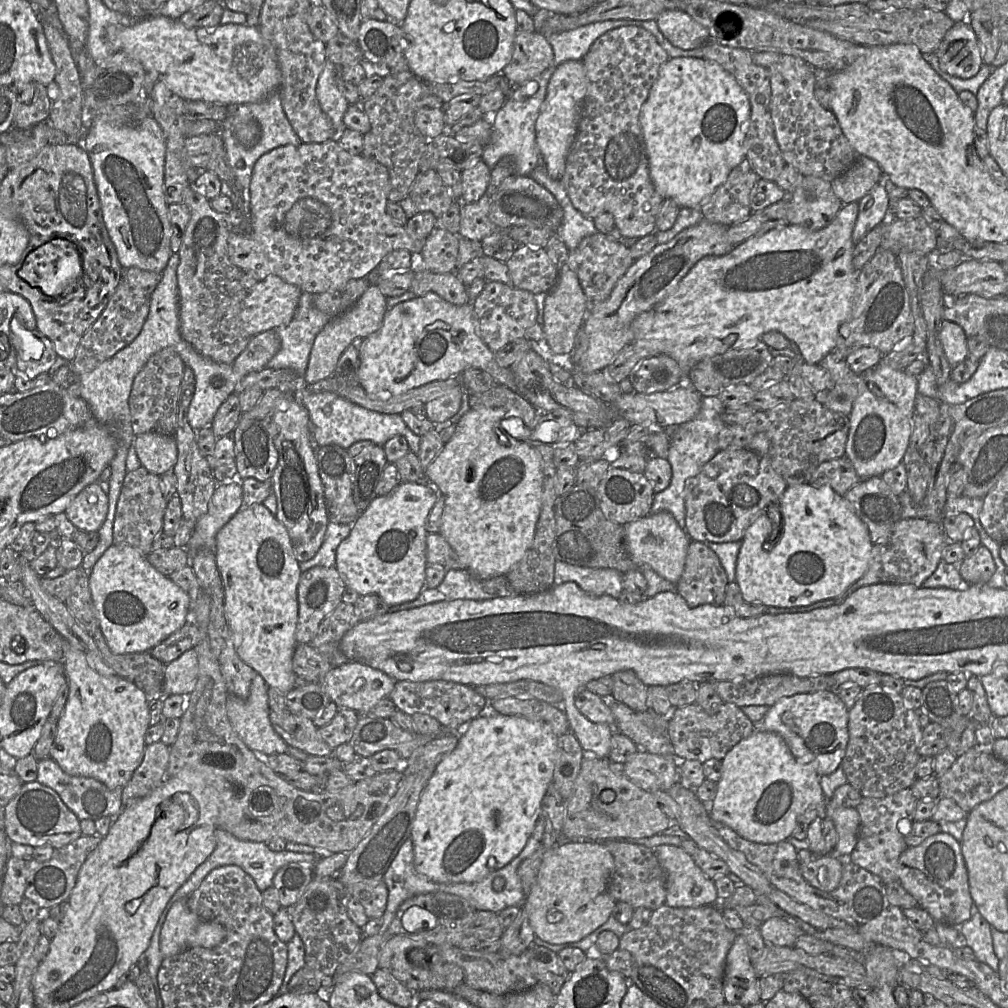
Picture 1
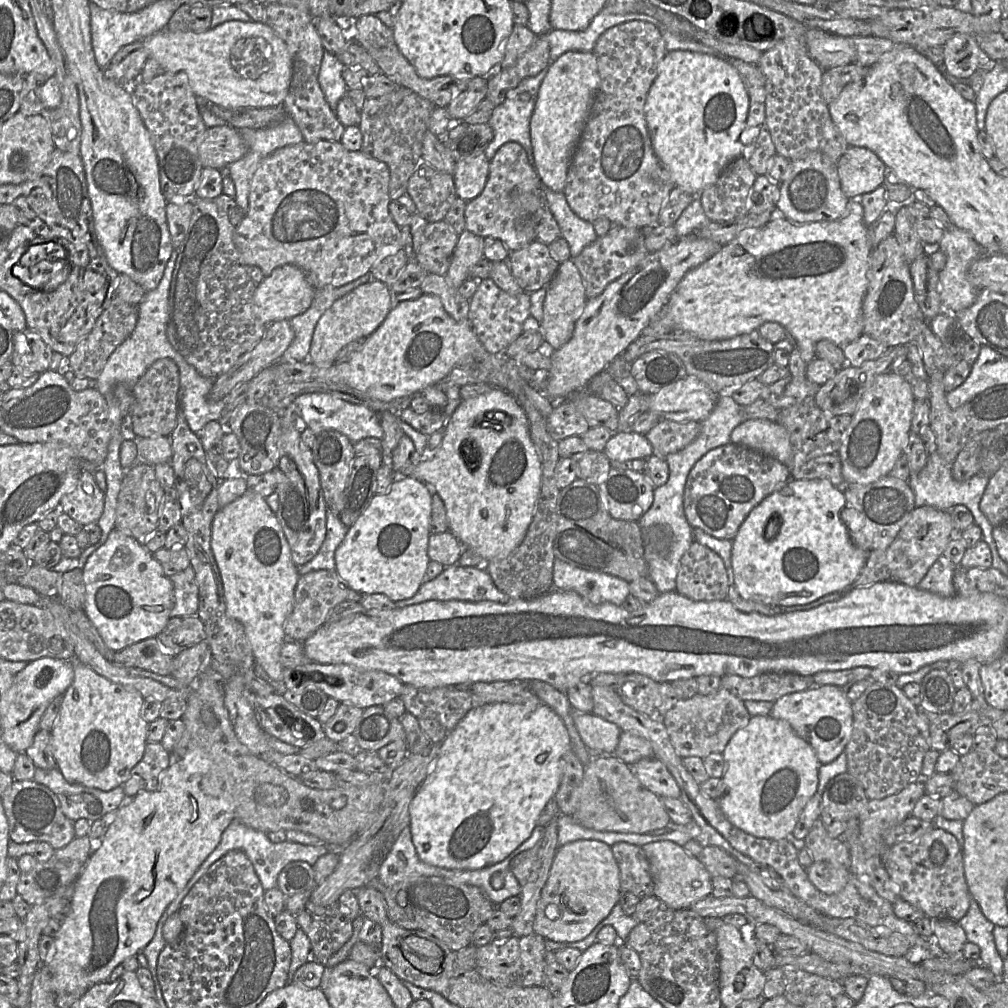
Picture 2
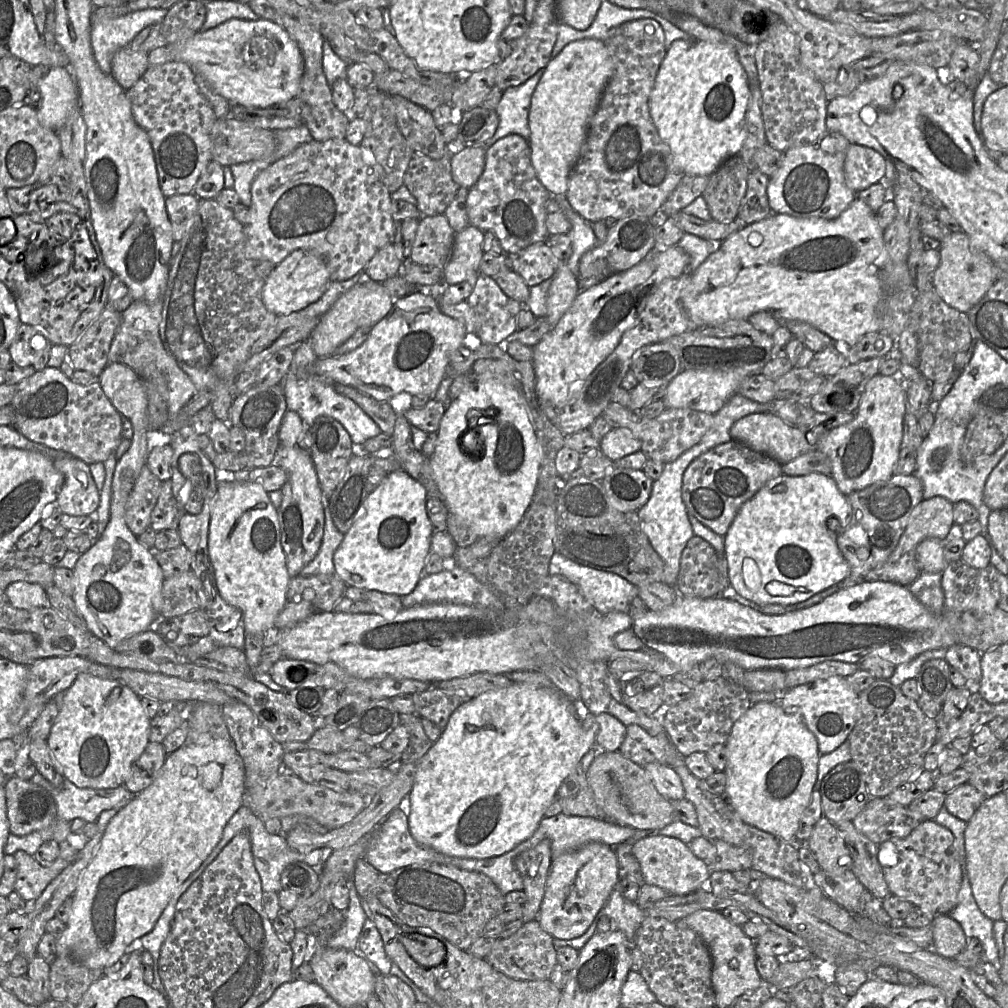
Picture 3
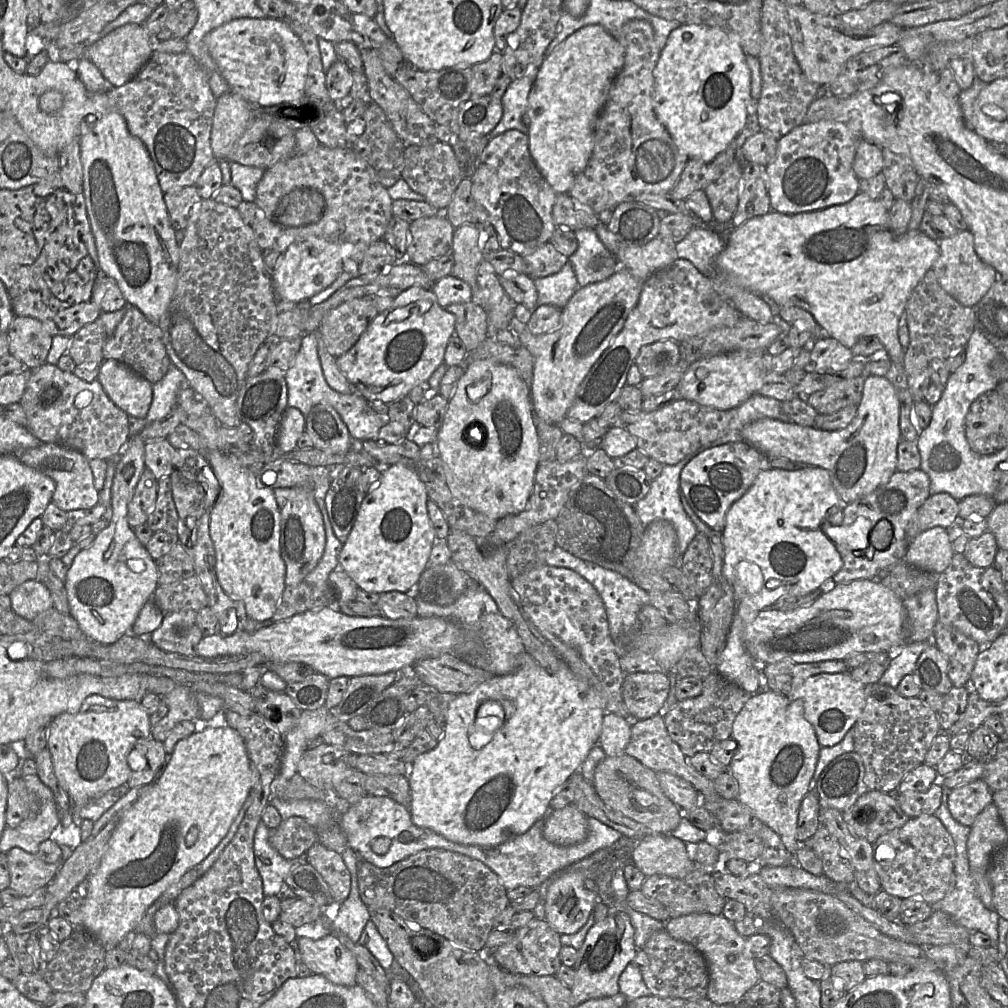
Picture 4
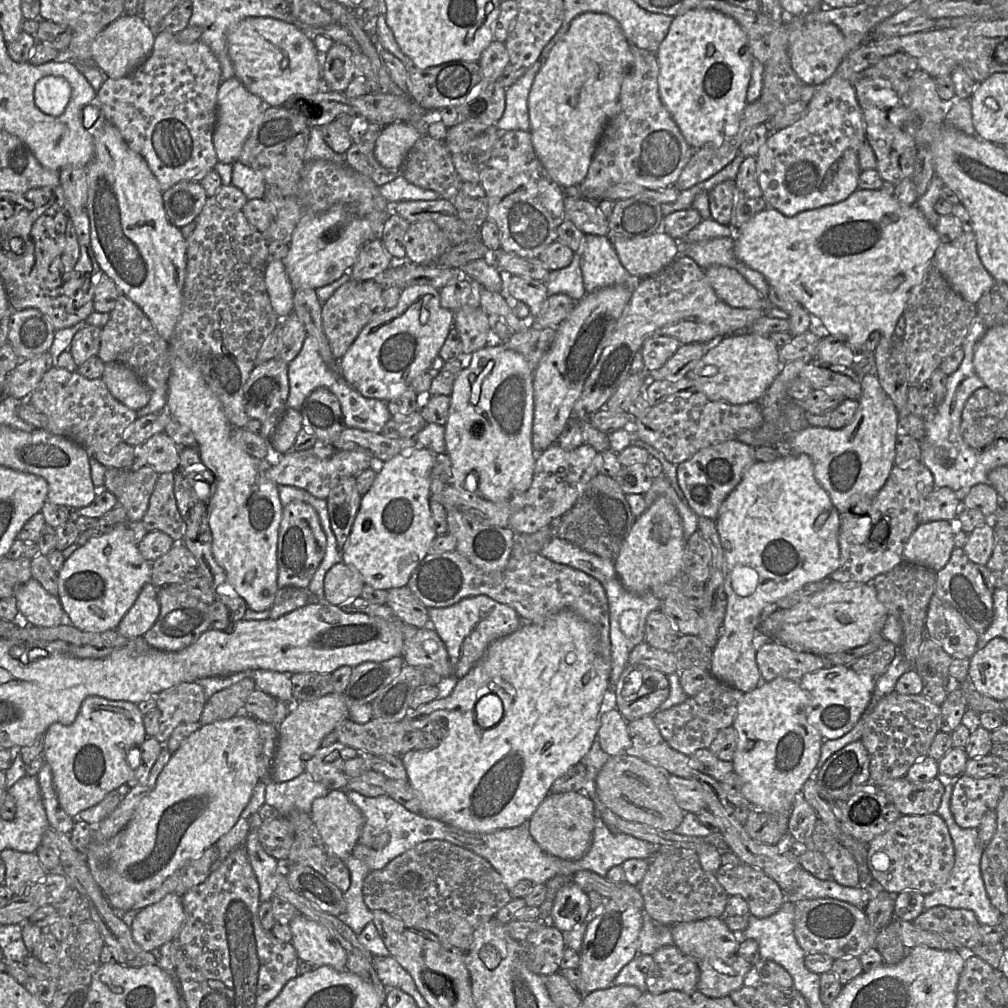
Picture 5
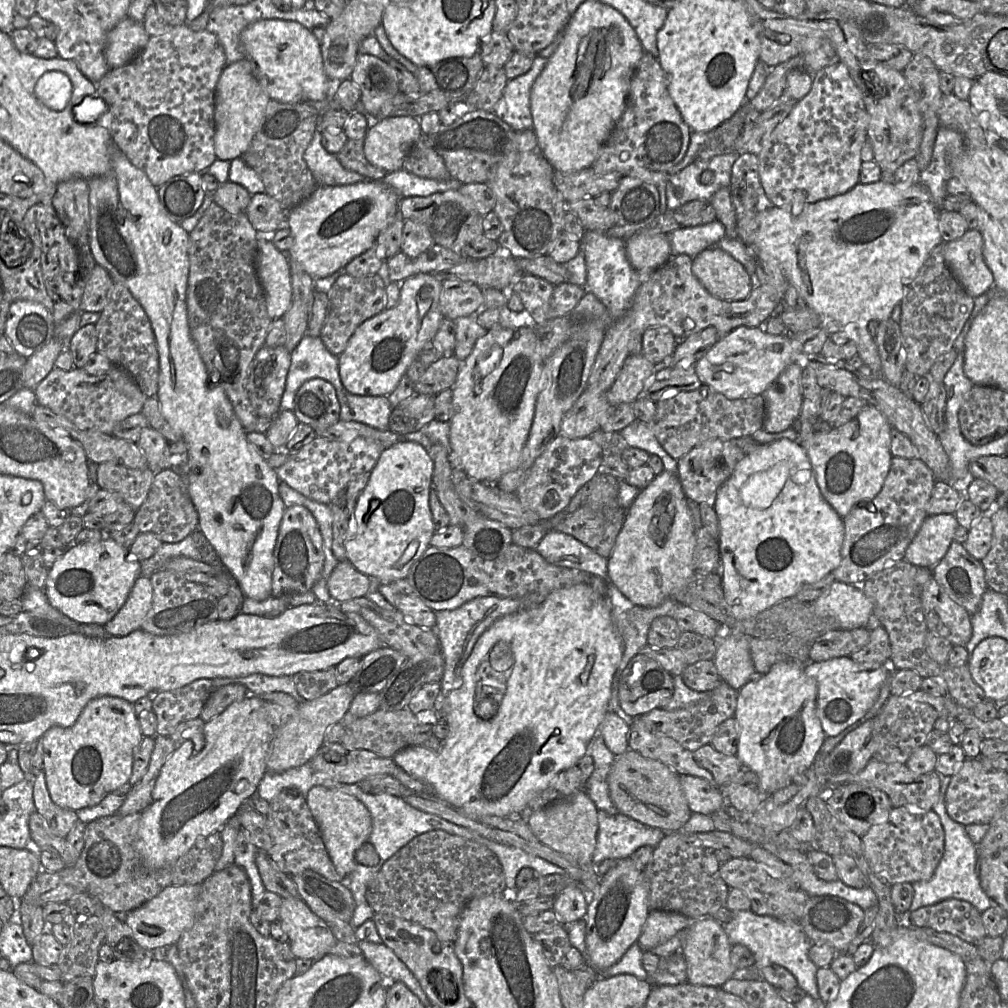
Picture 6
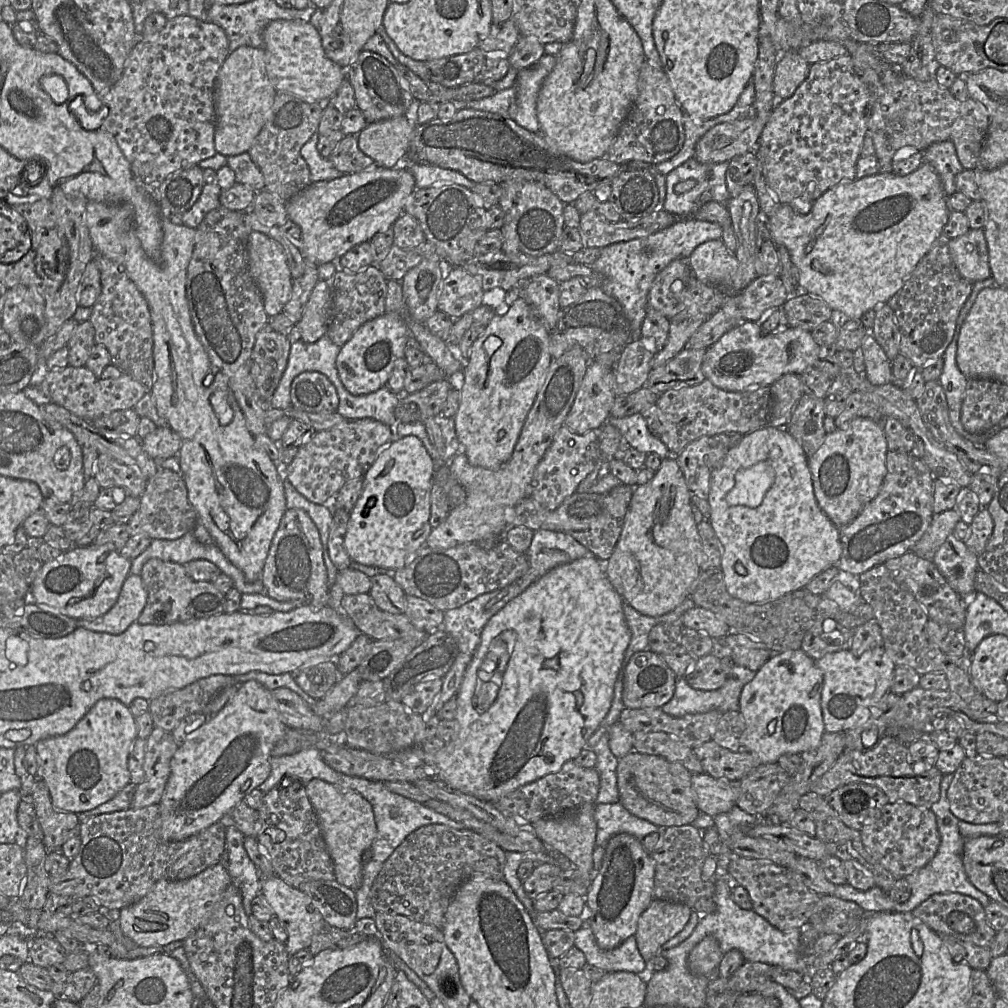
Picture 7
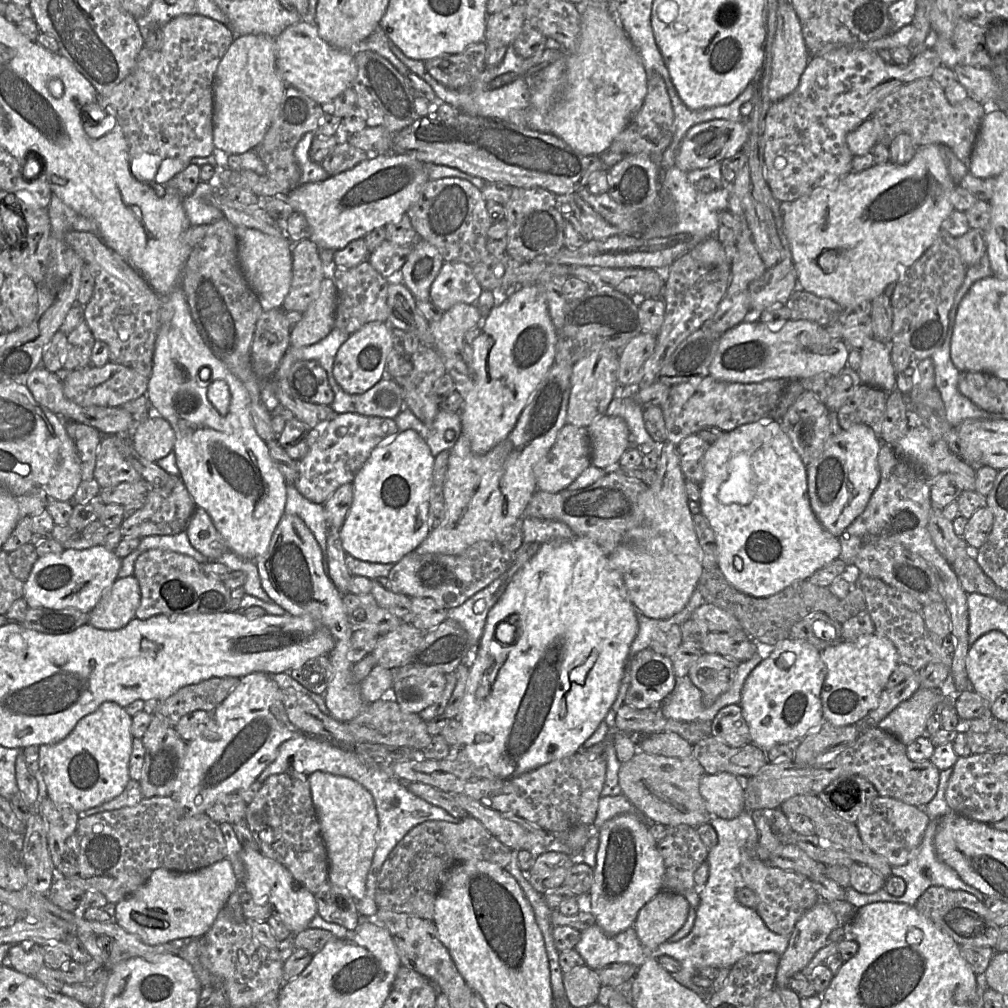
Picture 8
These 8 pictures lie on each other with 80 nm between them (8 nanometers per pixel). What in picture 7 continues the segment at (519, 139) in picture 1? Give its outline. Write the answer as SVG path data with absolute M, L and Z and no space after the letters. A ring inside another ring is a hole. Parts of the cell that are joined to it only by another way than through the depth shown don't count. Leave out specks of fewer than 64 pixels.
M543 55L532 66L520 70L516 77L516 97L509 109L509 118L532 133L540 133L537 119L537 98L541 86L556 64L556 55Z

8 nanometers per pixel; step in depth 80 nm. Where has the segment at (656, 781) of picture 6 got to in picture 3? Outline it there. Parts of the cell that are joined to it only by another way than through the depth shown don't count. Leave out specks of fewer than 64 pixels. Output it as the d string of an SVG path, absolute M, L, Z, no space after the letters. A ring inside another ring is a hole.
M600 751L586 772L588 784L605 818L636 830L660 830L675 820L670 800L655 788L644 768L625 758L619 751Z

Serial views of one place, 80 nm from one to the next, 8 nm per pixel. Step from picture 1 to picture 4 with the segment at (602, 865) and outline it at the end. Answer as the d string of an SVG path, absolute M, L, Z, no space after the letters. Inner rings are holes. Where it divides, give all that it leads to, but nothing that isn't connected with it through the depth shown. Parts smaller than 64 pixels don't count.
M566 868L548 888L545 921L560 935L578 932L593 911L598 896L584 886L587 877L592 874Z

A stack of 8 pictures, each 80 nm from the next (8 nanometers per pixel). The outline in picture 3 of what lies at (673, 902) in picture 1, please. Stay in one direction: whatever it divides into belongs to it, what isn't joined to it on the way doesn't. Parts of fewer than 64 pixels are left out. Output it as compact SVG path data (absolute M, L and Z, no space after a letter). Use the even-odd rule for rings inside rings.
M649 835L632 845L632 853L638 860L645 882L666 890L670 895L683 896L707 889L711 870L706 862L697 858L689 845L665 835Z

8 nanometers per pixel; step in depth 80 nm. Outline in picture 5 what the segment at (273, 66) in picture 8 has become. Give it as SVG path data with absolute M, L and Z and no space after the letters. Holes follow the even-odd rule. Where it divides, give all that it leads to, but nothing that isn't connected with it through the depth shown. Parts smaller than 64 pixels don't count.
M233 76L220 83L217 91L217 118L213 132L213 144L218 161L232 164L239 160L244 142L262 114L264 106L262 99L251 93L237 77Z

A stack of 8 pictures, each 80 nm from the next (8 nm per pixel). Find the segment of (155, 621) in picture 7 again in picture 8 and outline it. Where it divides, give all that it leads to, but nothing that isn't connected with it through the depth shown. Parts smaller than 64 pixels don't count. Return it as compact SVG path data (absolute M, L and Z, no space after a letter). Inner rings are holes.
M150 549L138 556L133 575L140 586L141 601L135 617L140 620L156 615L227 612L229 590L223 581L206 574L202 564L190 556L161 549Z

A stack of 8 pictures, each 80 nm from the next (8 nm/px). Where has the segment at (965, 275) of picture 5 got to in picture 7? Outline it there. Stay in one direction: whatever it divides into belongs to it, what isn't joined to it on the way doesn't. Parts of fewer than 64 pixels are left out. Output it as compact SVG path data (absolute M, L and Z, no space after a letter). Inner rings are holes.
M970 229L966 234L950 239L949 252L958 273L970 283L991 277L983 229Z

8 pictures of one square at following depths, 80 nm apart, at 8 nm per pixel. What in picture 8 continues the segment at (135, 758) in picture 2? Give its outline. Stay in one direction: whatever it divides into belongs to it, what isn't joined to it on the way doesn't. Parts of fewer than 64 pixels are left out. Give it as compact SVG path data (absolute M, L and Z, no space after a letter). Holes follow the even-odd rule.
M105 701L96 711L80 719L72 732L55 744L39 746L39 771L47 797L57 806L70 806L75 812L97 807L119 796L129 777L132 751L132 717L115 702Z

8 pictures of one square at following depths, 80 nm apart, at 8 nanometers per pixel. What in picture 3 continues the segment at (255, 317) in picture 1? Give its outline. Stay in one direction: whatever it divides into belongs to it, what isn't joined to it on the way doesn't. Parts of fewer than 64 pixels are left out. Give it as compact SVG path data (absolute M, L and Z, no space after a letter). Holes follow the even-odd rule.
M297 249L277 264L265 278L262 299L265 307L276 316L298 312L317 301L325 292L330 273L323 258L315 253Z

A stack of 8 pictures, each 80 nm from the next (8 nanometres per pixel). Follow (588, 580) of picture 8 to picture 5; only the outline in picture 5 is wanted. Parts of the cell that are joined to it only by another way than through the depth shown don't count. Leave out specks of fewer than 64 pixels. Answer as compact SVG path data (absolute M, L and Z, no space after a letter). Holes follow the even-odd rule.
M567 610L553 615L543 624L523 623L514 633L494 641L479 662L456 681L453 690L442 691L441 689L441 694L436 700L420 706L416 710L408 707L406 717L402 721L408 732L416 729L429 729L429 727L431 729L432 722L444 722L448 729L447 735L440 740L437 747L430 750L413 749L401 756L408 780L420 800L421 814L465 831L478 833L515 828L528 822L537 807L550 794L553 783L572 766L581 762L597 739L602 713L609 704L610 673L611 661L597 653L597 637L592 625ZM488 694L499 696L503 703L504 715L497 725L485 729L476 721L475 705L480 698Z

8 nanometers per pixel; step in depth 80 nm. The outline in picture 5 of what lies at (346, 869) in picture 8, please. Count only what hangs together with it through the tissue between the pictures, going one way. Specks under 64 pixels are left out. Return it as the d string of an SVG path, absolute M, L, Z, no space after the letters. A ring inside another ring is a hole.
M337 789L316 798L312 803L310 815L327 850L345 861L352 854L363 829L364 816L360 809L350 801L345 790Z

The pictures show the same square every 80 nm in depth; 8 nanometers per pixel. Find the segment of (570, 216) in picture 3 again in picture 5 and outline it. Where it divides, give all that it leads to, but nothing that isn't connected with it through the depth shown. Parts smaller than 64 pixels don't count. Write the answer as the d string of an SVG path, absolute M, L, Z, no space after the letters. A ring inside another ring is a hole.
M585 234L576 254L580 255L586 293L616 285L633 291L641 280L623 267L607 236Z

